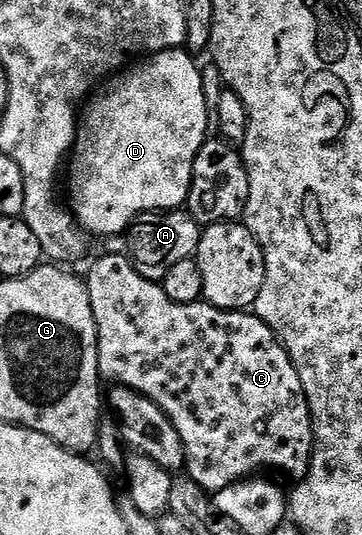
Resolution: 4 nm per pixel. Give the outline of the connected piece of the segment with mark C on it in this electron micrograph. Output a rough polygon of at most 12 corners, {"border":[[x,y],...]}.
{"border":[[127,255],[85,275],[99,374],[177,425],[214,493],[304,479],[290,353]]}

